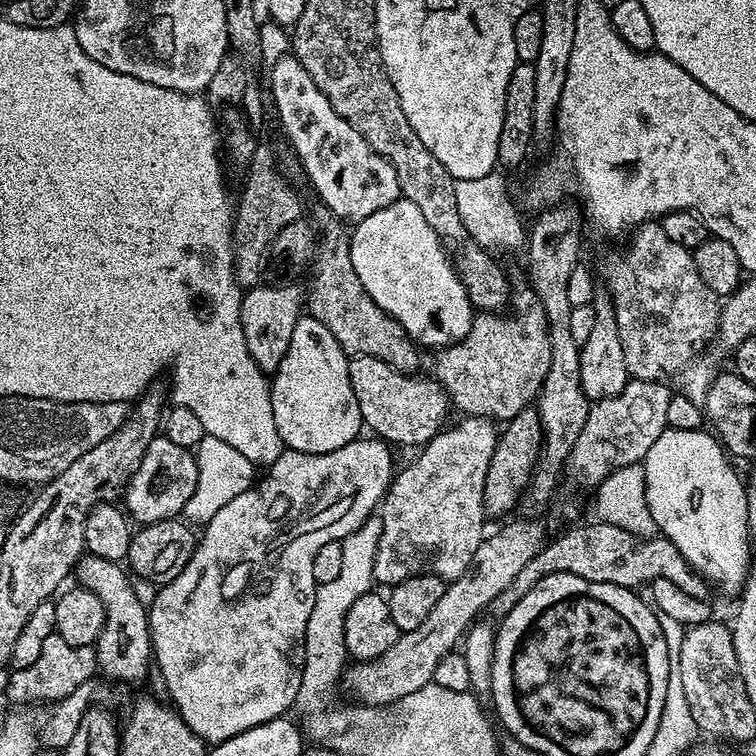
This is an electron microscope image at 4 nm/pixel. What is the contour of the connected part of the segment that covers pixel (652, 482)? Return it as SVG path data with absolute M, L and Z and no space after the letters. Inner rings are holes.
M670 427L664 429L658 442L650 446L650 454L646 454L642 461L646 474L646 506L650 506L657 529L678 546L682 558L686 558L688 565L696 569L709 585L716 587L717 584L722 591L736 594L743 589L744 579L748 576L750 541L746 484L740 481L731 462L724 445L714 438L711 431L674 430Z

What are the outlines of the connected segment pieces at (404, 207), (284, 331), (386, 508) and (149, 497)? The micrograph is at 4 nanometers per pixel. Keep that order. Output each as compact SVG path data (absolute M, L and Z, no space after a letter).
M403 198L396 200L382 210L374 210L370 218L355 221L351 229L348 245L350 246L350 262L354 262L354 274L358 274L358 282L406 330L406 334L421 349L447 348L449 344L457 344L466 334L470 334L470 326L474 319L474 309L466 294L466 286L460 281L460 274L452 262L449 249L440 240L436 231L426 222L422 210L414 206L414 202Z
M264 282L244 292L240 311L242 334L246 338L246 346L254 362L258 362L258 366L265 374L275 372L278 362L282 362L286 346L290 346L290 334L294 334L294 322L300 319L302 319L302 292L292 284Z
M465 415L460 419L464 420L458 421L453 428L448 426L437 432L436 437L423 445L415 453L417 456L401 472L399 469L393 475L392 485L388 488L388 493L384 495L384 499L378 509L378 515L382 522L382 538L378 538L378 554L374 554L374 581L377 585L388 584L387 586L395 586L403 582L406 578L414 578L415 576L437 576L438 579L445 582L457 580L466 570L466 566L470 566L470 558L474 558L474 550L478 550L478 546L484 541L486 535L486 529L484 529L484 516L486 517L484 506L486 470L490 470L490 458L494 458L494 450L496 449L498 439L498 428L487 416Z
M157 434L150 442L138 470L134 470L122 500L126 505L127 515L137 525L153 524L159 520L179 517L186 502L189 502L190 496L194 494L197 484L198 466L193 449L177 446L170 442L168 436Z

